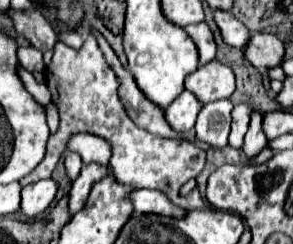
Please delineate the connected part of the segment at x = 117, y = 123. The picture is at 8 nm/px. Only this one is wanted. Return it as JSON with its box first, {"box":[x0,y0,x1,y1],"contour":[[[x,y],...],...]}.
{"box":[19,35,209,209],"contour":[[[93,35],[87,37],[81,51],[75,51],[59,41],[53,49],[53,59],[45,69],[45,79],[53,95],[53,105],[59,109],[61,121],[59,121],[57,133],[51,135],[47,141],[47,151],[43,161],[37,165],[33,173],[29,173],[19,181],[23,187],[51,177],[61,153],[65,151],[65,143],[69,135],[85,131],[85,133],[99,135],[111,143],[113,155],[111,155],[109,167],[117,183],[131,185],[135,189],[157,189],[165,193],[169,201],[185,209],[209,209],[201,199],[198,186],[187,196],[179,195],[181,187],[189,179],[197,177],[205,167],[205,151],[199,149],[193,141],[149,135],[147,131],[141,131],[137,125],[131,123],[131,119],[127,117],[117,97],[119,81],[111,71],[111,67],[105,63],[103,53],[97,47],[97,41],[93,39]]]}

